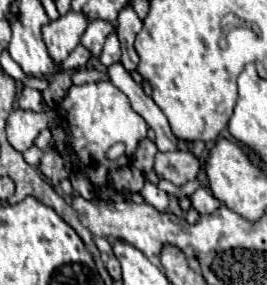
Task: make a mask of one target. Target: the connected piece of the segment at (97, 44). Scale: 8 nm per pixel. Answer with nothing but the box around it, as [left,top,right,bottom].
[81,20,115,58]

